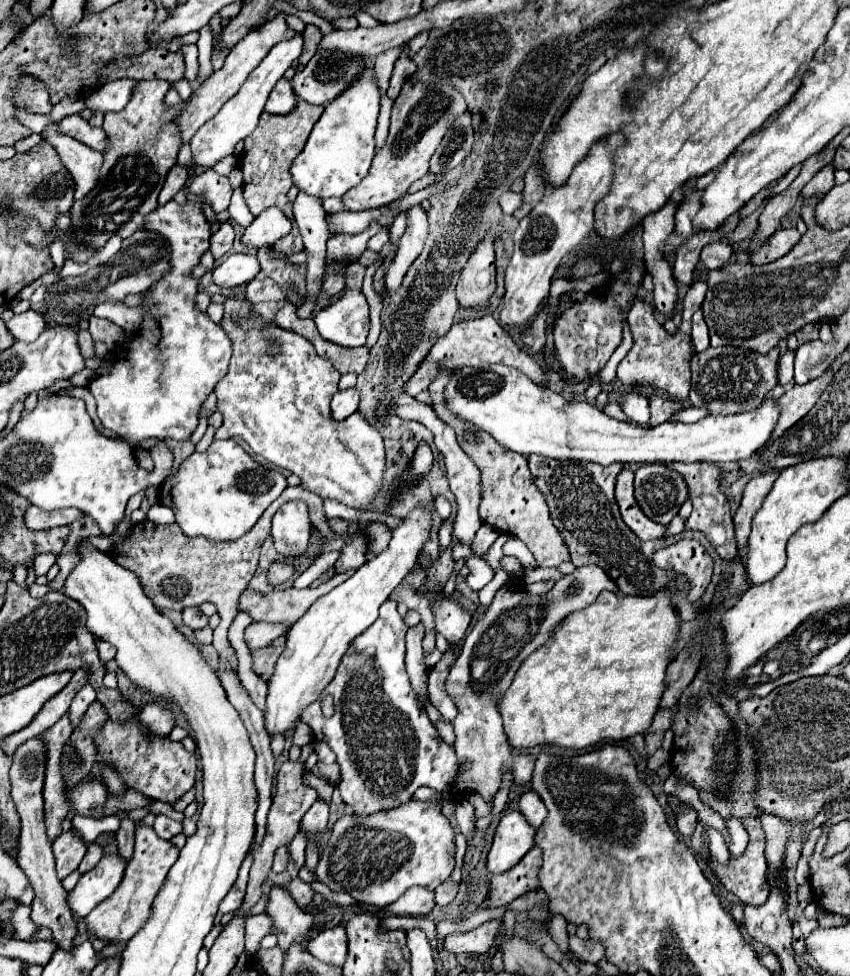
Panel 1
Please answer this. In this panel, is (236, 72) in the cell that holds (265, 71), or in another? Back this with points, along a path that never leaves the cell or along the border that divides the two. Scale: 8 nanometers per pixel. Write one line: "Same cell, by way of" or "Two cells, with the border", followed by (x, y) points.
Two cells, with the border (192, 138), (240, 90), (242, 84), (248, 79), (250, 72), (262, 62), (268, 55), (268, 52), (276, 44), (284, 40), (291, 40), (297, 33)

